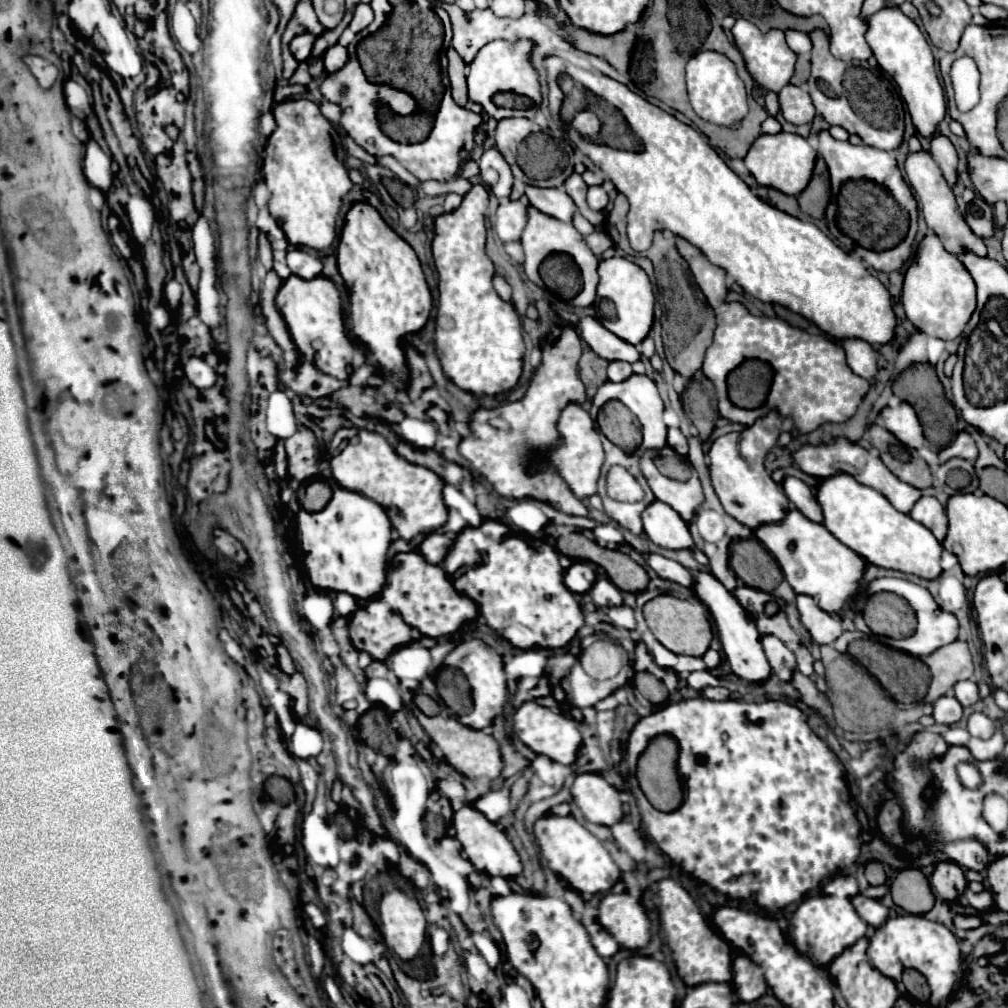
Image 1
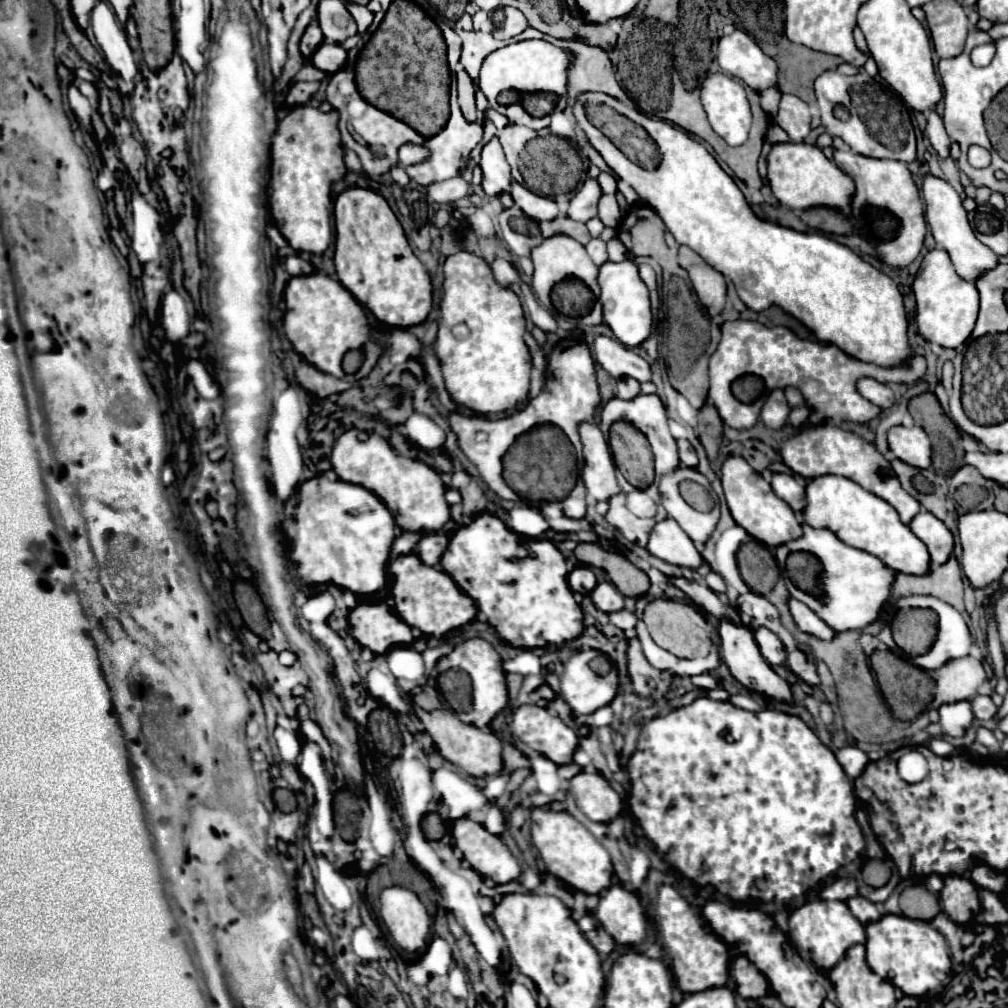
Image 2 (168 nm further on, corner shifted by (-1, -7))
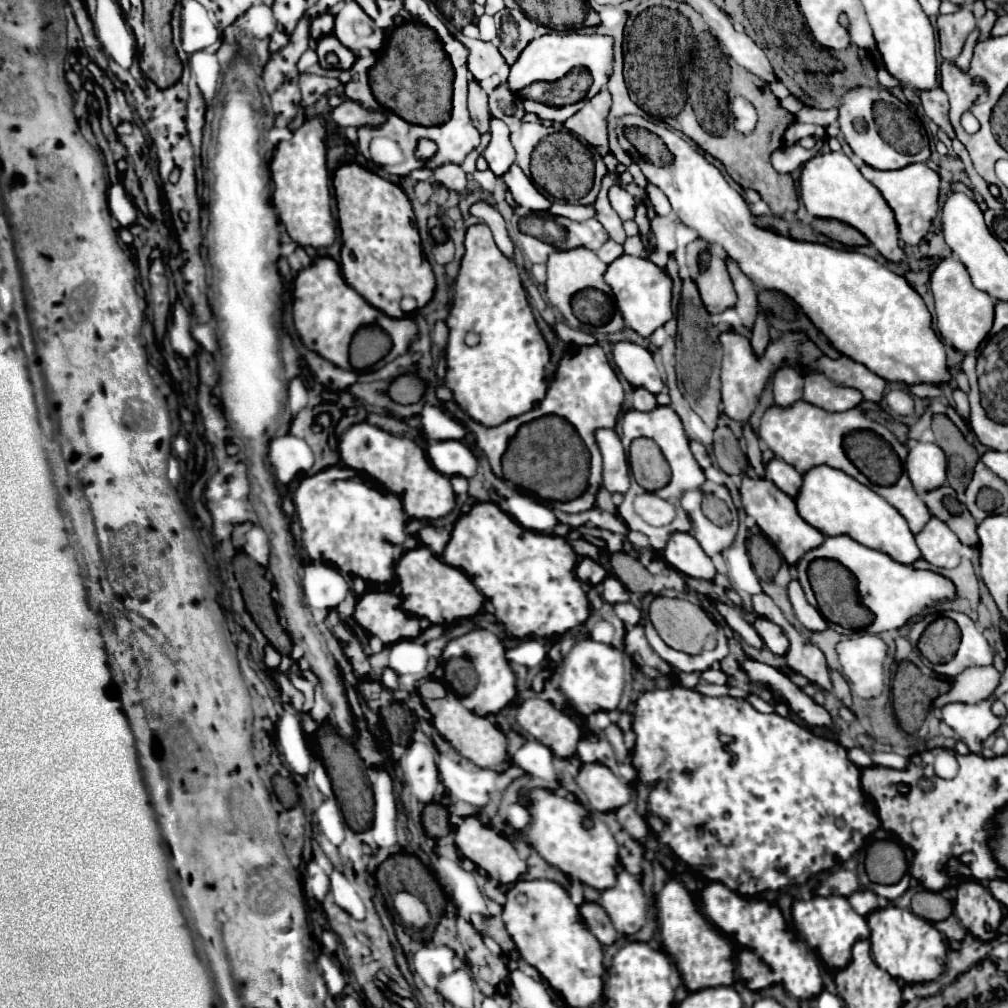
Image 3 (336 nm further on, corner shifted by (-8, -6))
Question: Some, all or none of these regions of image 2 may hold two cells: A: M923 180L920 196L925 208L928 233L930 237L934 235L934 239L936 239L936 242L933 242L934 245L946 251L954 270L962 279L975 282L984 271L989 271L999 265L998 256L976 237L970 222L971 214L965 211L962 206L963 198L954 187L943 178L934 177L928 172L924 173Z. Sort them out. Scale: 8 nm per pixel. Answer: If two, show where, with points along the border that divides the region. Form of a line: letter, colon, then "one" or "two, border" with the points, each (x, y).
A: one

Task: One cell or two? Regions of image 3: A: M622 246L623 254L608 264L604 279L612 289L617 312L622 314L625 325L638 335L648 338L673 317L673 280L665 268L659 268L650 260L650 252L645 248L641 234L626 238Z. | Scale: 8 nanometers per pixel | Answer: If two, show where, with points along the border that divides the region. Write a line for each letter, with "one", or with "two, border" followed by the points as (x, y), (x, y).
A: two, border (623, 253), (636, 255), (649, 259)

